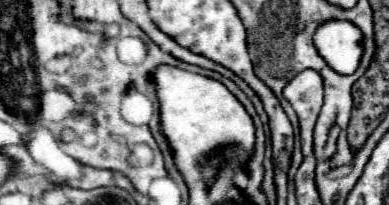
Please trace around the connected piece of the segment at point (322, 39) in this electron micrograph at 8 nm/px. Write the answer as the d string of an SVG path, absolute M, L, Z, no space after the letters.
M328 20L314 34L314 44L328 66L340 74L352 74L362 58L362 32L348 20Z

